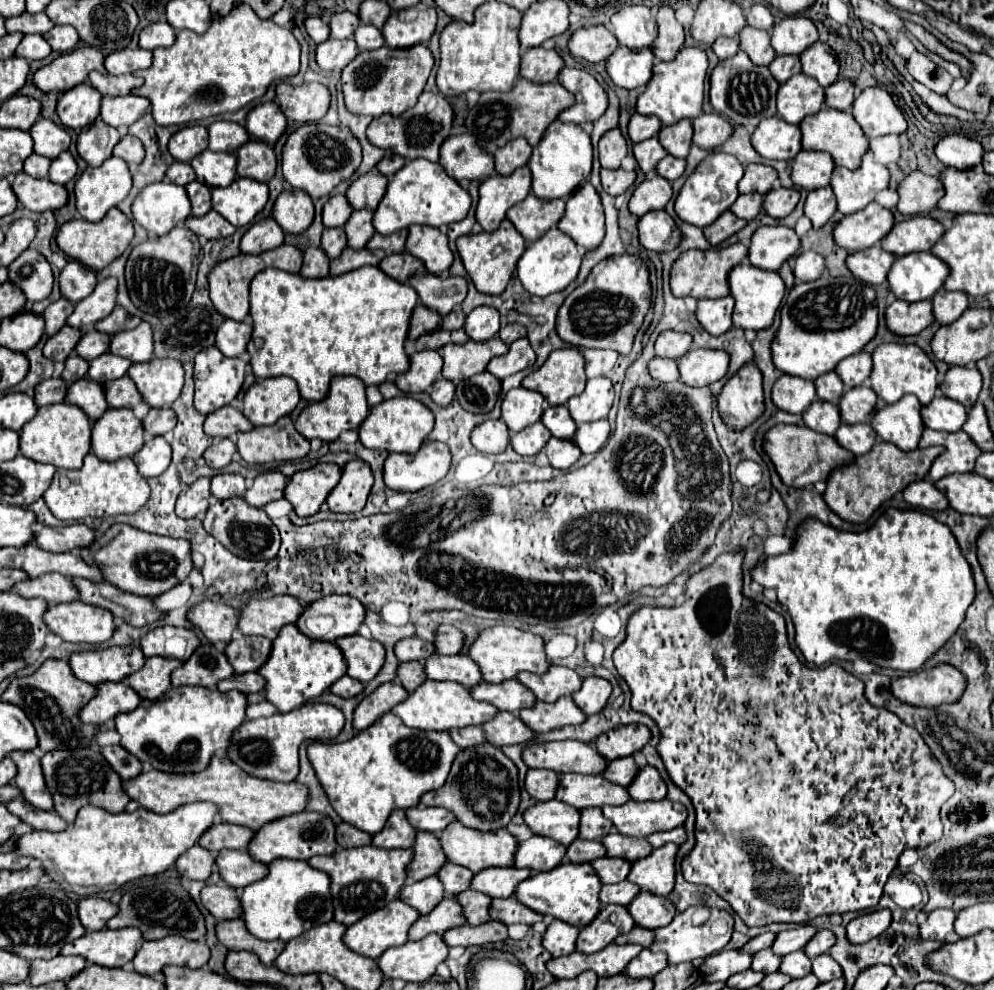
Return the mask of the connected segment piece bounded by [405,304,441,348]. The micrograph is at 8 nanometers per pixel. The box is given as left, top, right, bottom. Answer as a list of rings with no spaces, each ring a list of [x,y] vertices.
[[[417,304],[413,314],[411,314],[411,322],[409,322],[409,334],[407,334],[407,342],[405,342],[405,348],[413,346],[413,342],[421,336],[421,334],[427,334],[427,332],[433,332],[441,326],[441,316],[433,310],[429,310],[427,306],[421,306]]]

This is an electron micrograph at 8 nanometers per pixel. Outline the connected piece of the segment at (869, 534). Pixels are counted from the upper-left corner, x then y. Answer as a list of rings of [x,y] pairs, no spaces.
[[[887,508],[875,520],[875,524],[871,528],[863,530],[863,532],[835,530],[835,528],[819,522],[817,518],[805,518],[795,530],[795,540],[793,540],[791,550],[785,552],[785,554],[777,554],[777,556],[765,556],[761,564],[751,568],[751,580],[765,586],[765,588],[773,588],[777,592],[777,602],[787,606],[787,610],[791,614],[791,620],[795,624],[795,632],[797,632],[795,642],[797,642],[799,650],[803,652],[807,662],[813,662],[817,666],[821,666],[829,660],[857,660],[857,658],[863,658],[863,660],[869,660],[875,666],[881,666],[881,668],[915,672],[917,668],[923,666],[923,662],[927,658],[931,658],[955,634],[957,626],[965,618],[965,610],[971,606],[971,602],[975,598],[975,582],[973,582],[971,566],[963,558],[951,530],[945,524],[937,522],[935,518],[931,518],[929,514],[925,514],[921,510],[899,510],[899,508]]]

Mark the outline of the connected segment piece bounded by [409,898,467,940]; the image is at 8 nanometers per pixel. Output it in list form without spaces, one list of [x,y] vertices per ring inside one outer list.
[[[445,898],[433,912],[421,916],[415,924],[413,930],[409,930],[409,940],[421,940],[427,934],[443,934],[451,928],[467,924],[467,918],[463,914],[463,908],[457,900]]]

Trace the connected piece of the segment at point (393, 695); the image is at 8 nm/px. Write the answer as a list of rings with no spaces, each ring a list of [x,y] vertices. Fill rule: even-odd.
[[[387,682],[383,686],[379,686],[371,696],[367,696],[355,710],[355,718],[353,718],[353,726],[357,732],[367,730],[369,726],[373,726],[383,714],[391,712],[397,704],[401,704],[409,694],[405,692],[405,688],[399,682]]]

